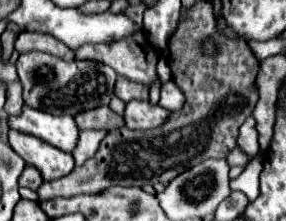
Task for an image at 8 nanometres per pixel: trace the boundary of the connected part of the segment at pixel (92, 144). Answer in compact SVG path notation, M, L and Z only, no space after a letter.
M88 130L88 132L80 132L80 140L78 140L78 146L76 150L72 152L72 156L76 158L76 164L84 164L88 158L92 158L102 142L102 138L106 136L108 132L100 132L100 130Z

